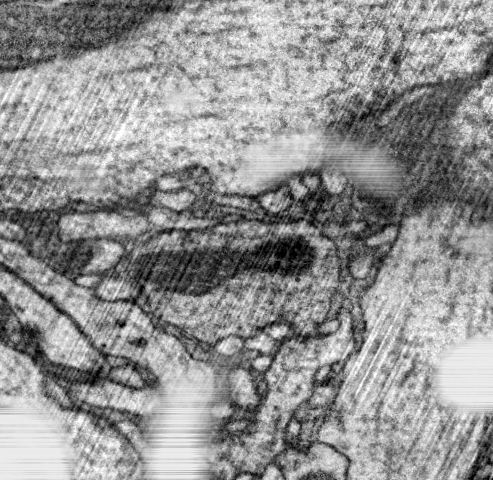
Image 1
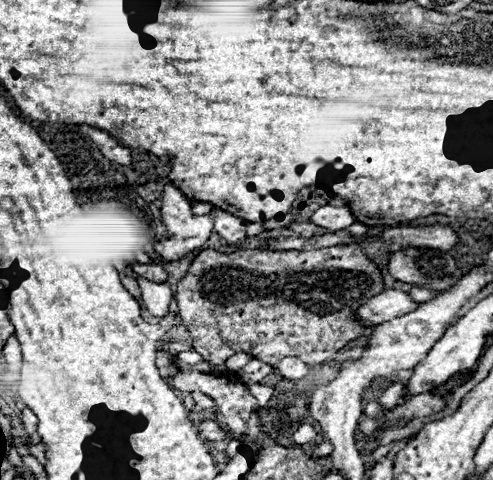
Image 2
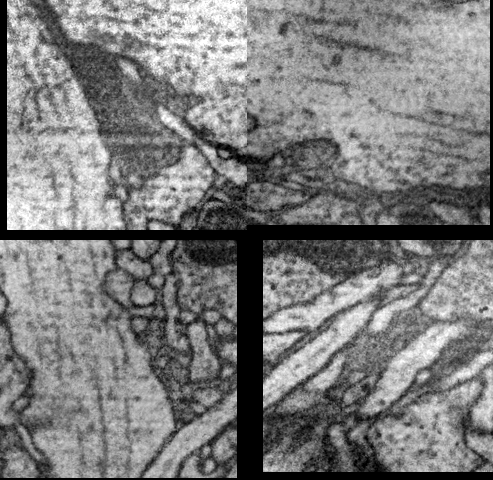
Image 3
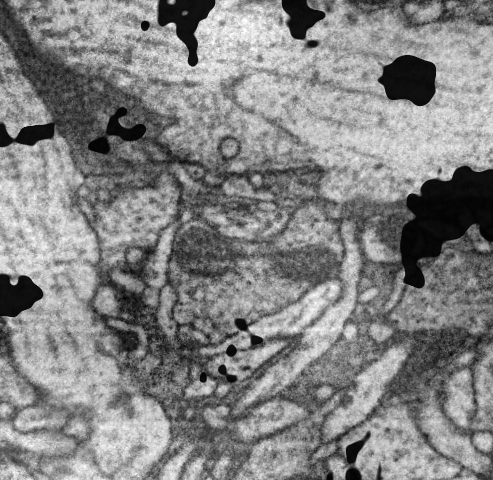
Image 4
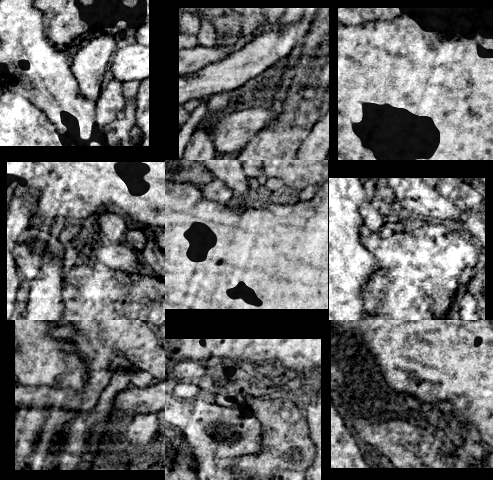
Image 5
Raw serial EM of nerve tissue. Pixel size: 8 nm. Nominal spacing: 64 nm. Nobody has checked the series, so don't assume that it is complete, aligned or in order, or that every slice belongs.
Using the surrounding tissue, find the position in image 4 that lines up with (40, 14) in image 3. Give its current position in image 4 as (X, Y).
(5, 43)

